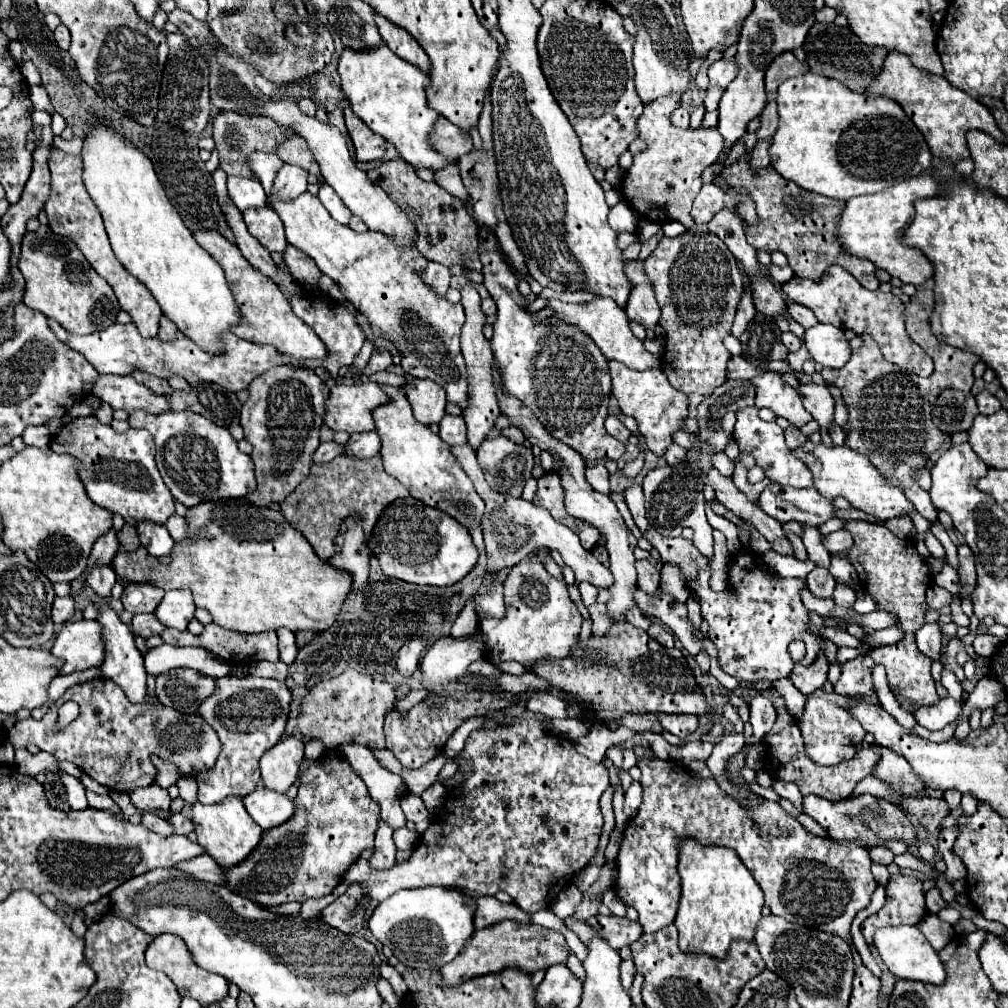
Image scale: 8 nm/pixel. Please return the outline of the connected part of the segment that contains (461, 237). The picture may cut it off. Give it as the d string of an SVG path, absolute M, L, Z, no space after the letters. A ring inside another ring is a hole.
M401 157L383 161L377 169L367 171L367 177L379 185L391 201L399 205L403 213L417 225L419 239L417 239L417 249L421 251L423 257L429 261L443 263L447 267L451 265L461 265L471 271L481 271L481 261L479 261L479 237L475 229L475 221L469 215L465 203L439 187L437 183L427 183L417 177L415 169L405 163Z

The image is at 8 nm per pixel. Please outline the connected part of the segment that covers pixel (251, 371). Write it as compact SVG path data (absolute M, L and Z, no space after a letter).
M113 323L111 327L91 333L91 335L75 335L69 333L69 339L65 345L69 349L75 349L81 353L95 369L97 373L113 373L113 375L131 375L133 371L145 371L151 375L157 375L161 379L169 379L171 375L181 375L189 383L199 383L199 381L211 381L219 383L227 391L241 391L247 389L247 385L259 377L261 373L269 371L271 367L283 365L285 357L277 353L271 345L255 345L249 341L239 339L233 333L223 335L225 341L225 351L217 357L211 353L205 353L199 349L189 337L179 333L175 343L163 343L159 337L141 337L135 323Z

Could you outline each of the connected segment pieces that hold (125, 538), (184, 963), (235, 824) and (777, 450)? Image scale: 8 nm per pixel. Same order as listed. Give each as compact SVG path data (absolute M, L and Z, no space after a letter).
M125 523L125 525L123 525L123 529L117 533L117 537L119 537L121 547L123 547L123 549L127 549L127 551L137 549L137 545L139 545L137 531L135 531L135 527L133 527L133 525L129 525L129 523Z
M157 935L151 941L151 945L147 947L147 951L145 951L145 961L147 961L147 965L151 969L163 971L177 985L177 991L179 991L181 997L193 997L203 1007L209 1007L211 1003L217 1003L217 1001L221 1001L227 995L227 979L221 977L221 975L215 975L215 973L209 973L209 971L201 969L193 961L185 941L181 941L181 937L177 937L177 935Z
M227 797L225 801L215 803L215 805L195 803L191 807L191 811L193 811L191 821L195 825L197 841L205 847L207 855L211 855L221 867L233 867L233 865L237 865L243 857L247 857L251 853L251 849L261 839L263 829L249 817L249 813L245 811L245 805L243 805L241 797Z
M745 407L737 411L737 423L733 429L733 439L737 441L739 449L753 455L757 465L765 471L765 475L781 485L791 485L791 487L811 487L813 485L813 473L809 473L809 467L793 457L793 451L787 447L783 429L777 423L767 423L759 419L757 407Z

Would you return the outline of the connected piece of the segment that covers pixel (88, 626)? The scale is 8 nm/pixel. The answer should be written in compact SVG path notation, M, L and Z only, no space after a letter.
M75 621L65 623L61 633L55 637L51 653L63 661L59 675L99 667L103 661L101 625L97 621Z

